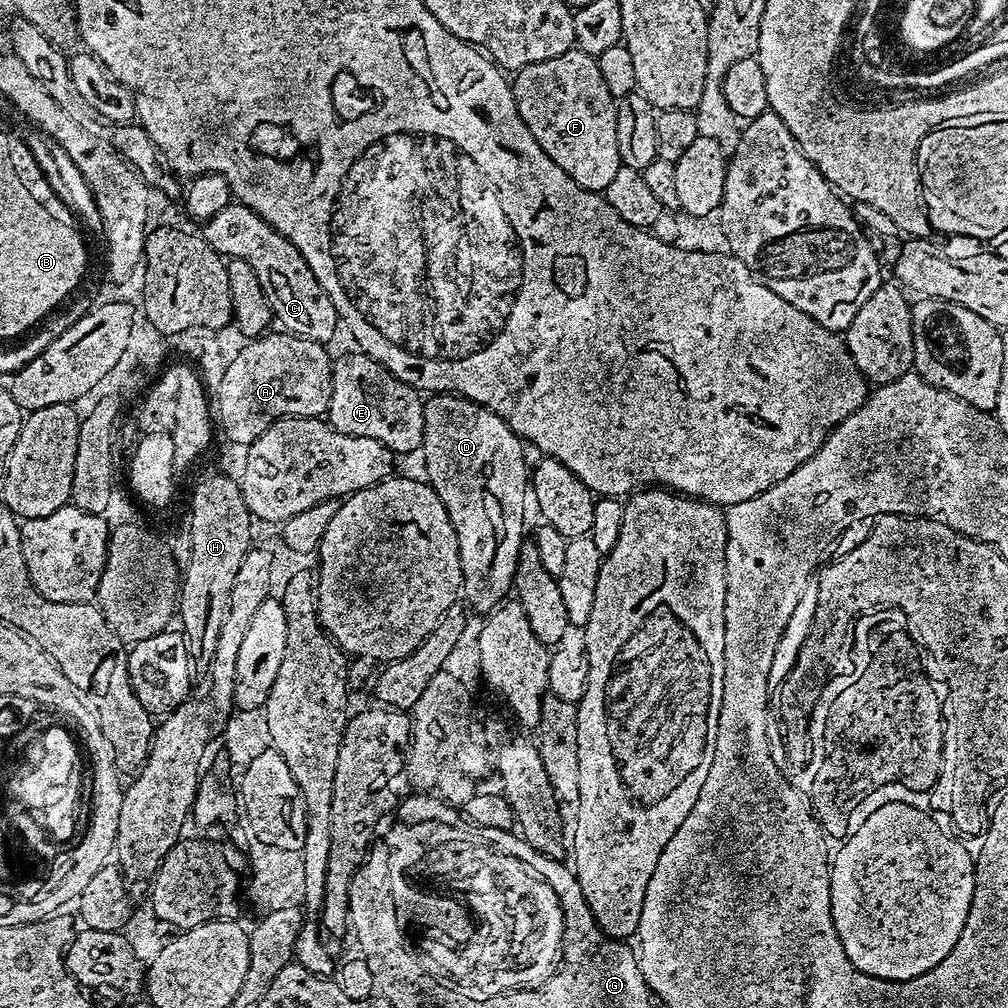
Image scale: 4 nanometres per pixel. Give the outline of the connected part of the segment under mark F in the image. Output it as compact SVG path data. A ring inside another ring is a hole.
M569 54L521 68L514 76L514 95L518 114L541 151L579 188L603 193L622 162L618 154L617 101L606 90L595 59Z

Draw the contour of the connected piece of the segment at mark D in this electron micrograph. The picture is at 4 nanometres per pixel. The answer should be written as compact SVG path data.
M436 394L432 401L424 404L424 468L428 471L427 483L432 485L438 498L450 514L450 522L458 538L458 554L462 562L463 599L468 599L467 607L487 614L504 603L513 591L516 579L517 554L524 536L524 504L520 500L529 499L530 464L524 461L524 448L519 436L507 426L498 426L484 410L456 408L457 397L452 394Z

